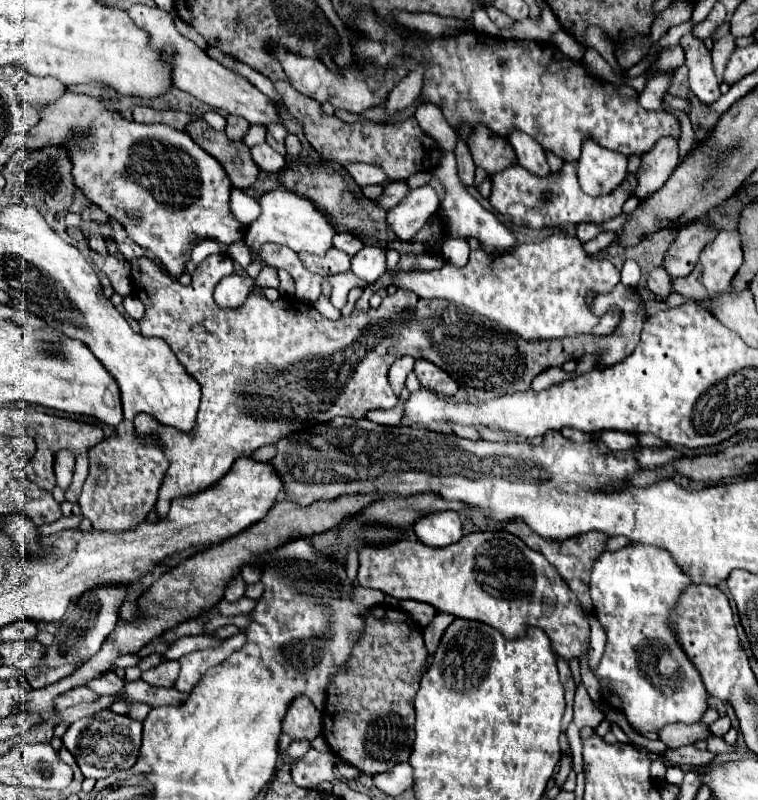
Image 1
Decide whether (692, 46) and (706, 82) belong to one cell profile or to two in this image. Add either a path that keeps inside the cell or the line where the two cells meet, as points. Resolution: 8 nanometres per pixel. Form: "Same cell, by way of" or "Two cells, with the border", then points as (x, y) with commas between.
Same cell, by way of (696, 67), (708, 80)

